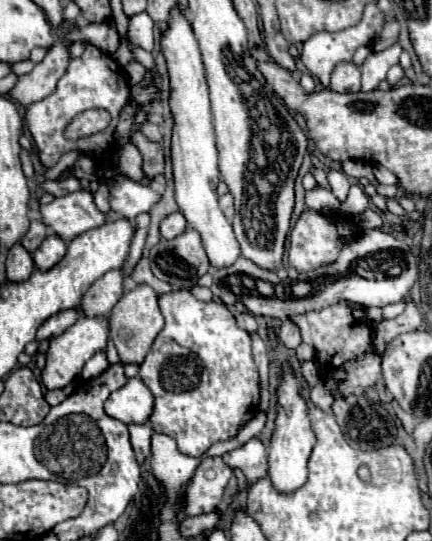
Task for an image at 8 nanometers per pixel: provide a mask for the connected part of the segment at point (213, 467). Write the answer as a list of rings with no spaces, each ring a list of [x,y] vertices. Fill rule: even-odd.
[[[221,457],[203,459],[185,491],[185,515],[211,513],[223,499],[231,469]]]

